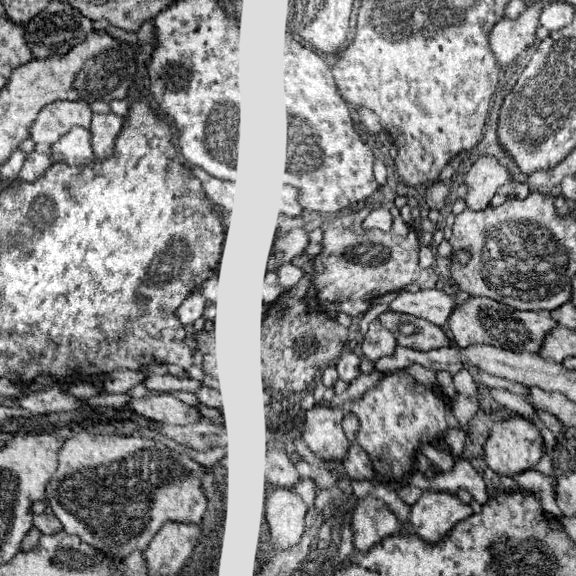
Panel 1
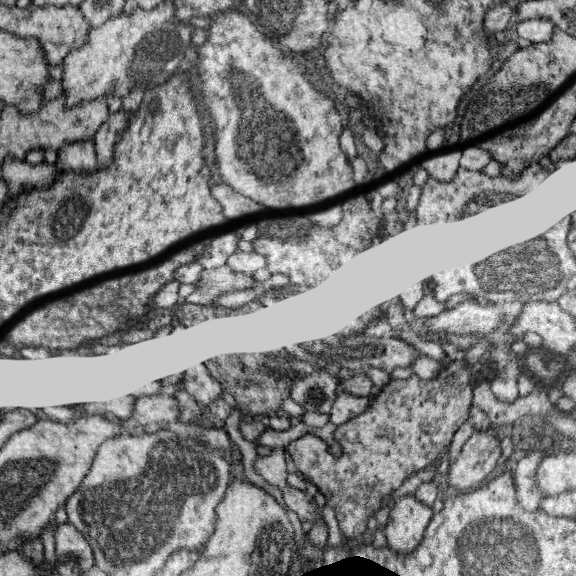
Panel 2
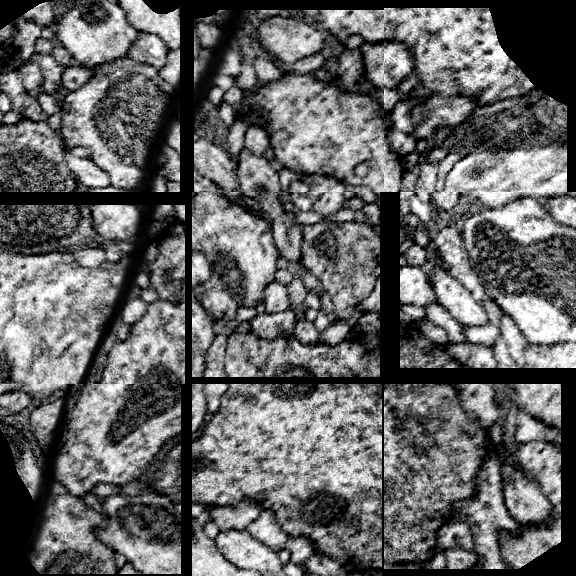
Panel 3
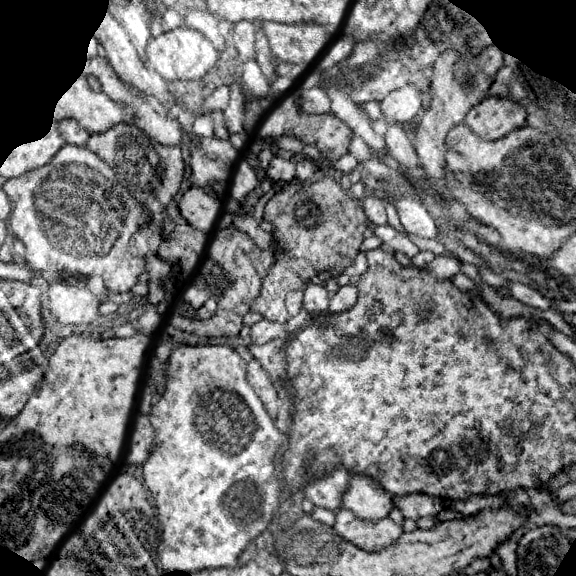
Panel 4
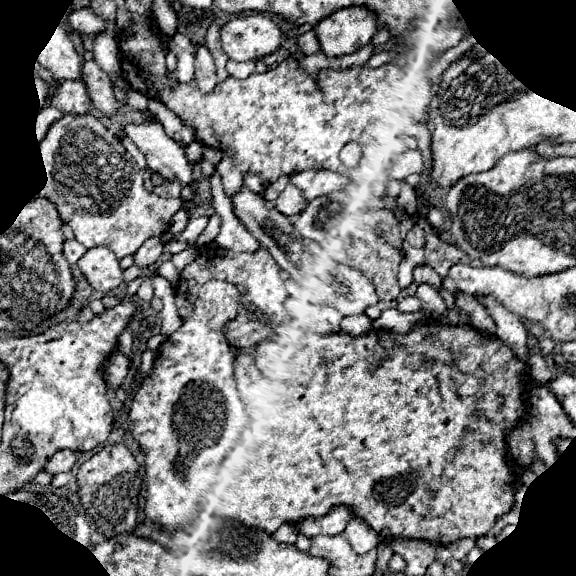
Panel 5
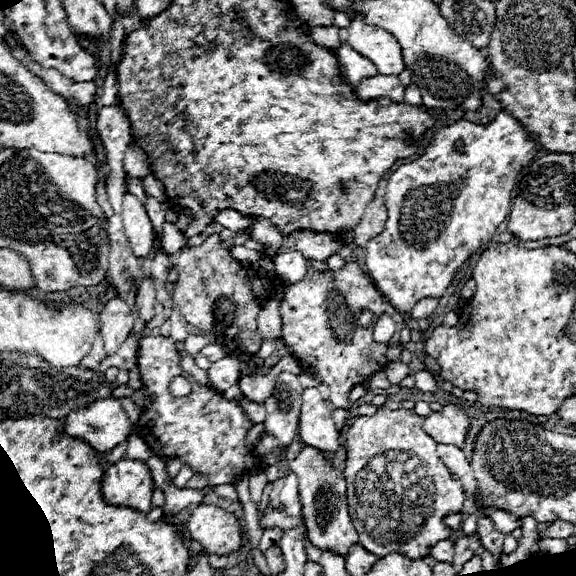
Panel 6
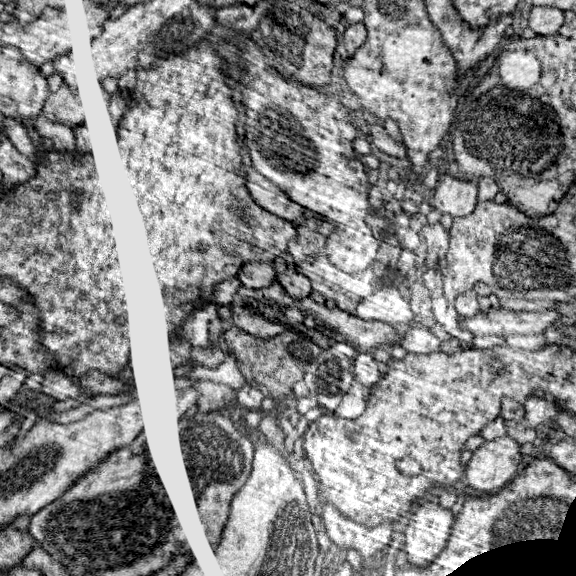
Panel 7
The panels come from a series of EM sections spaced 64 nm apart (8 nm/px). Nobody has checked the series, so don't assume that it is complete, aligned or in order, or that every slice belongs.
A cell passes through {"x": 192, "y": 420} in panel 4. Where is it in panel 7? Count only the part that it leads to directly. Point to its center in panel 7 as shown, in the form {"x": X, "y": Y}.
{"x": 298, "y": 133}

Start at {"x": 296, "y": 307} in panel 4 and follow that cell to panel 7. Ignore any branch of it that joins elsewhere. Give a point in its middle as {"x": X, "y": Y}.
{"x": 297, "y": 287}

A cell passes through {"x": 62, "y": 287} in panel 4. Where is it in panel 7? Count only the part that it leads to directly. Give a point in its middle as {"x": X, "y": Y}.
{"x": 457, "y": 199}

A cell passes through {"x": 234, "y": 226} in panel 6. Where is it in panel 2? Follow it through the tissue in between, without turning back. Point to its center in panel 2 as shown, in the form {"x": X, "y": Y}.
{"x": 169, "y": 298}

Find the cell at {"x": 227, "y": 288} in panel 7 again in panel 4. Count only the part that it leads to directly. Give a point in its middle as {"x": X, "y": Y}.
{"x": 315, "y": 298}

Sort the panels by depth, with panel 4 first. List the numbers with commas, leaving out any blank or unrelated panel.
4, 1, 6, 3, 2, 5, 7

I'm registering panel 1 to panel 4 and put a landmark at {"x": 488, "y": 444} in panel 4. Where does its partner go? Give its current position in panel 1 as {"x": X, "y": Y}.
{"x": 5, "y": 255}

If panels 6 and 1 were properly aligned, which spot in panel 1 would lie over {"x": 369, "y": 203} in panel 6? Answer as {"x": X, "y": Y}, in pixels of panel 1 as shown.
{"x": 212, "y": 190}

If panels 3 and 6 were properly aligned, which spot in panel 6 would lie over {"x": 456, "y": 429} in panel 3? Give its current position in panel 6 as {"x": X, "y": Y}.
{"x": 140, "y": 101}

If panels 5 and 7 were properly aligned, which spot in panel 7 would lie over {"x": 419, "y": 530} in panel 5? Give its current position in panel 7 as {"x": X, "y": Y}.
{"x": 33, "y": 185}

